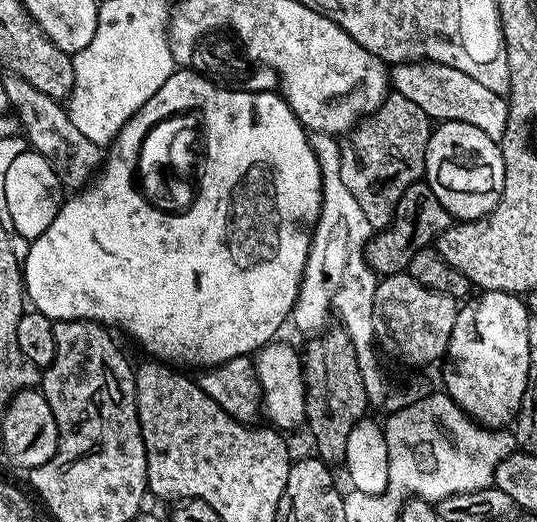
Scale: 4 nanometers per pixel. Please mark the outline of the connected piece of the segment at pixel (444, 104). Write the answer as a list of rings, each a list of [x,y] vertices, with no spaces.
[[[426,61],[401,63],[390,72],[389,83],[398,94],[409,97],[413,105],[425,109],[432,121],[461,121],[473,125],[473,129],[481,129],[485,137],[496,141],[503,138],[507,124],[506,98],[493,93],[493,89],[485,89],[481,81],[469,77],[469,73],[461,73],[461,69]]]

